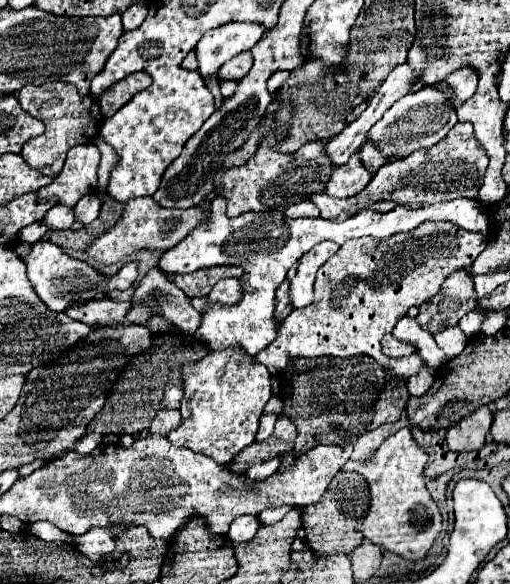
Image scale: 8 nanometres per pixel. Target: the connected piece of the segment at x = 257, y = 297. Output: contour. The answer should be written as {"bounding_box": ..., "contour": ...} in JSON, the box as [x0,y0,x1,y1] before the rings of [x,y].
{"bounding_box":[158,196,490,354],"contour":[[[218,196],[210,208],[210,220],[202,226],[196,226],[180,244],[166,250],[158,268],[164,274],[190,274],[200,268],[218,266],[218,264],[238,264],[244,268],[244,276],[240,278],[244,288],[244,298],[236,306],[216,304],[206,311],[200,328],[196,330],[196,338],[206,342],[210,348],[220,350],[226,346],[240,344],[248,354],[262,352],[278,334],[276,320],[276,290],[286,280],[288,270],[294,262],[298,262],[310,248],[324,240],[332,240],[336,244],[344,244],[352,238],[372,236],[386,238],[396,232],[410,232],[418,224],[426,220],[450,220],[468,232],[488,234],[490,222],[484,216],[484,206],[470,198],[454,198],[434,204],[416,204],[416,206],[400,206],[390,212],[372,212],[364,210],[344,222],[332,222],[324,218],[298,218],[290,220],[282,216],[282,212],[248,212],[238,218],[226,216],[226,200]]]}

